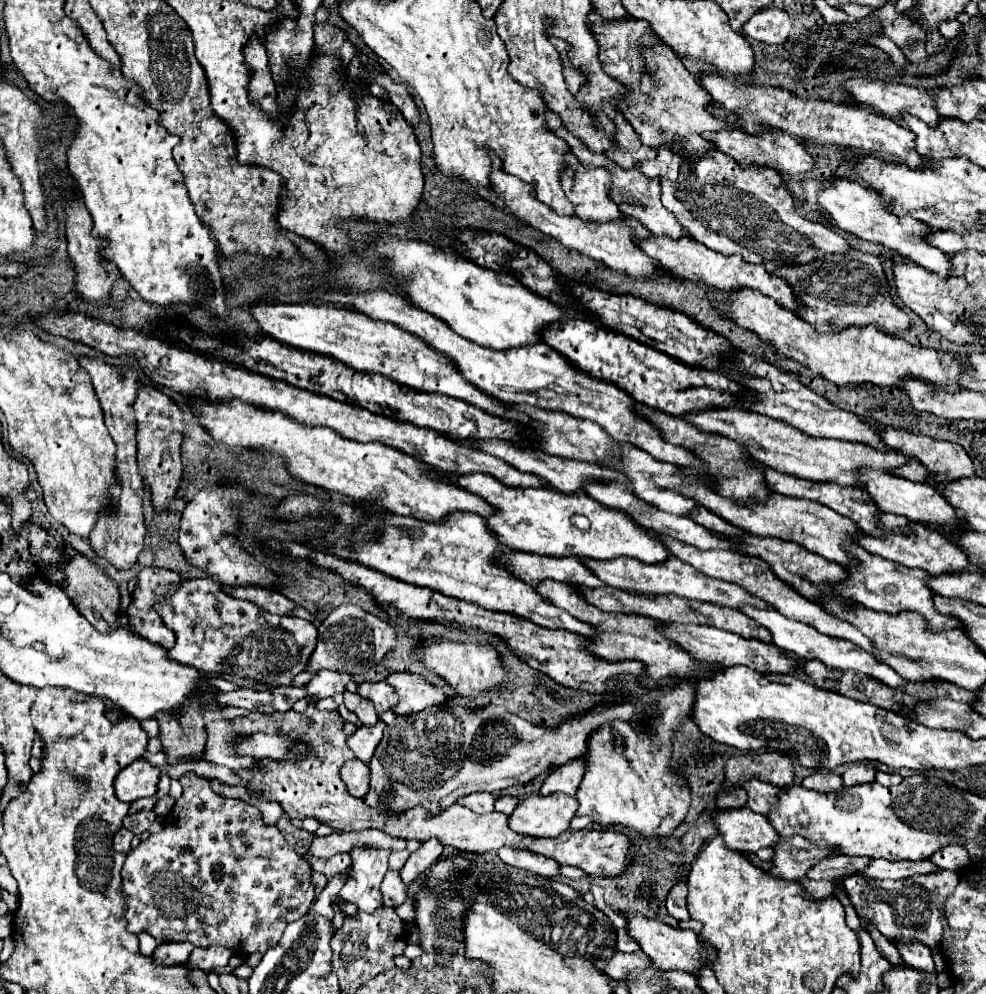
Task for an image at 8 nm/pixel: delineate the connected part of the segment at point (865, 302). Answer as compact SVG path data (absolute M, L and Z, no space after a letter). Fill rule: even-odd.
M850 251L834 257L822 257L820 261L812 261L806 265L782 267L774 271L774 275L794 285L794 293L798 293L798 299L802 301L802 309L798 311L798 315L804 317L818 331L836 333L846 327L874 325L890 335L900 335L910 329L910 317L892 301L882 261L874 255Z

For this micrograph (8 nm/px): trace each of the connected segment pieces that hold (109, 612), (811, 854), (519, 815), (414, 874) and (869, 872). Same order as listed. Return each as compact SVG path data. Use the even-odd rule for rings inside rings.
M78 551L72 553L72 557L68 559L66 567L64 567L64 577L68 581L66 585L66 595L70 599L74 599L74 603L78 605L78 609L82 609L84 617L102 633L106 633L106 629L114 629L114 625L118 625L118 589L114 585L114 581L102 571L98 569L94 563L90 563L84 555L80 555Z
M786 837L774 847L774 851L776 857L770 873L786 881L802 879L818 861L838 853L836 849L812 845L812 841L806 841L804 837Z
M566 793L530 795L508 817L512 831L532 837L556 837L570 827L578 801Z
M424 841L406 861L406 865L400 869L400 877L402 877L402 883L406 887L410 887L418 877L420 873L424 873L438 857L440 853L444 851L444 847L440 845L440 841Z
M872 859L872 863L860 873L872 879L908 879L912 875L926 875L936 873L938 867L932 861L886 861L886 859Z

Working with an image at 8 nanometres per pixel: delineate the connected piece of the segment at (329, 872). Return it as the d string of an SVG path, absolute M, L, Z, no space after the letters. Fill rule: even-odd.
M336 853L330 859L310 859L310 865L314 871L324 873L328 879L334 879L336 875L344 875L344 881L350 881L350 873L352 873L350 853Z

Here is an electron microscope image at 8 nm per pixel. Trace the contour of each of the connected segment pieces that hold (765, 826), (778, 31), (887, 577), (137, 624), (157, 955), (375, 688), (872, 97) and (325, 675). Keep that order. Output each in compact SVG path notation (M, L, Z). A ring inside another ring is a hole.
M748 807L718 811L714 813L714 821L724 837L724 843L742 853L756 853L762 847L774 847L782 839L766 815L754 813Z
M776 7L758 11L744 25L744 33L748 37L762 43L774 43L774 45L782 45L788 39L790 29L792 29L790 15L784 9L776 9Z
M846 547L848 553L852 553L854 559L860 561L858 567L846 567L850 573L850 581L846 581L846 585L838 587L838 593L842 597L850 597L856 603L864 603L868 609L880 611L880 613L890 613L890 615L898 615L902 611L916 611L920 615L926 617L930 631L952 631L952 629L962 629L962 621L954 615L942 615L940 611L936 611L934 607L934 591L928 587L928 579L932 577L930 573L922 571L922 569L910 569L910 567L902 567L894 561L886 561L882 557L874 557L870 553L866 553L866 549L862 547Z
M130 607L126 617L128 617L130 629L134 629L134 633L136 631L142 633L142 637L146 637L148 641L166 645L166 649L170 649L174 645L176 635L164 625L164 621L156 615L154 609L150 609L150 611L136 611L134 607ZM134 615L138 615L138 617L134 617Z
M164 941L154 951L154 961L160 965L182 965L188 961L190 951L194 945L190 943L178 943L178 941Z
M386 681L360 683L356 693L362 695L364 699L370 699L370 701L374 703L378 715L382 715L384 711L392 709L392 707L398 703L398 695L394 693L394 689L390 689L390 685L386 685Z
M850 79L844 83L844 87L856 97L858 103L880 109L880 113L890 119L902 121L902 113L906 111L910 115L916 115L930 127L938 127L938 123L942 121L942 115L936 109L936 101L926 89L874 79Z
M318 671L318 675L306 685L306 689L308 689L306 699L310 699L310 697L324 699L324 697L332 697L332 695L336 695L336 693L344 693L350 679L352 679L350 673Z

